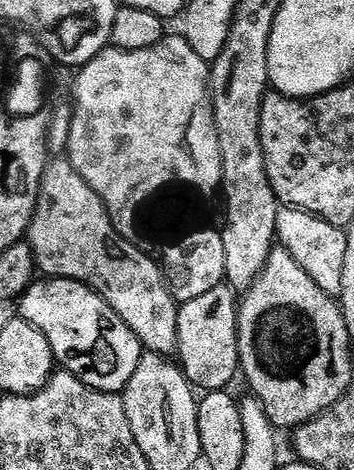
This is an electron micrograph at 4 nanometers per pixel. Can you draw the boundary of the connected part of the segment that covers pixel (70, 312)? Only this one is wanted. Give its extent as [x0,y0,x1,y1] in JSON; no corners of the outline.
[20,277,106,360]

